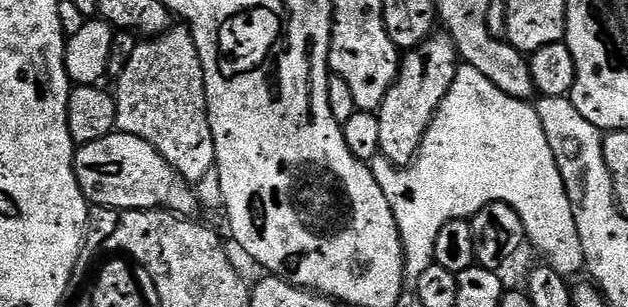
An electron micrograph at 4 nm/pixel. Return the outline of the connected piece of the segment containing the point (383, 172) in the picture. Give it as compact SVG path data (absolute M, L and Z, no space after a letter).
M458 67L455 82L451 82L447 98L443 98L439 110L433 115L417 157L411 164L398 166L379 154L372 160L371 167L375 180L383 189L383 198L391 202L391 210L399 226L405 255L406 285L416 285L417 279L427 271L427 266L434 264L435 238L439 238L439 230L443 230L447 222L469 220L491 202L503 202L519 214L528 243L534 244L545 255L544 263L548 267L566 278L577 278L573 276L585 272L583 242L579 242L579 230L575 230L571 198L567 198L563 174L559 174L555 154L551 154L551 146L547 146L547 134L543 134L543 122L539 122L536 107L527 100L512 100L499 90L499 86L495 86L495 82L491 82L491 78L483 78L479 70Z

